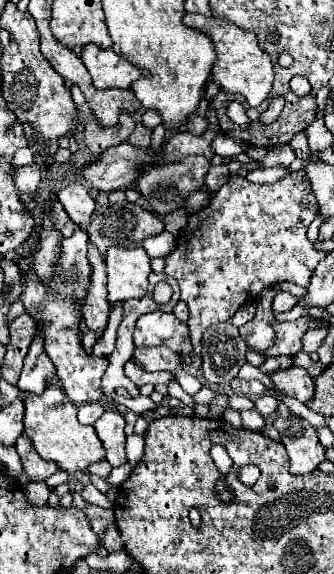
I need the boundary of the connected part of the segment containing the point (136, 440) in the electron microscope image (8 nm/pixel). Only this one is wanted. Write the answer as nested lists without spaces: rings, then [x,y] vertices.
[[[132,433],[132,435],[128,437],[126,453],[128,453],[128,463],[130,463],[132,467],[136,467],[136,465],[142,461],[142,455],[144,455],[144,437]]]

